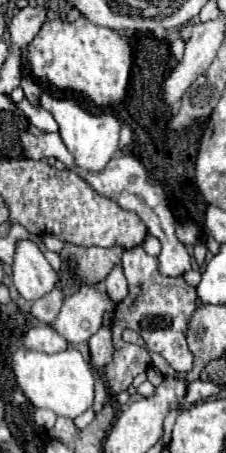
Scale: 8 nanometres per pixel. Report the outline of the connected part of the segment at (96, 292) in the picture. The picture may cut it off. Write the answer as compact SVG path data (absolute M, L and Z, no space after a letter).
M82 286L64 300L52 328L70 344L88 342L100 330L100 316L104 312L114 312L114 302L102 286Z

